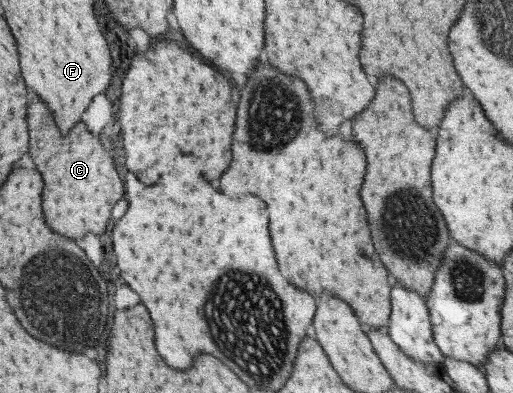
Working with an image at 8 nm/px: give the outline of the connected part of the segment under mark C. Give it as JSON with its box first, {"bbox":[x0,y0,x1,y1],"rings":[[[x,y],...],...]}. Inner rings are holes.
{"bbox":[29,97,123,239],"rings":[[[39,97],[29,105],[29,145],[31,157],[43,175],[43,213],[53,231],[69,239],[81,239],[85,233],[105,233],[113,205],[123,197],[123,183],[115,171],[113,159],[105,151],[103,143],[87,131],[80,121],[63,137],[43,101]]]}

